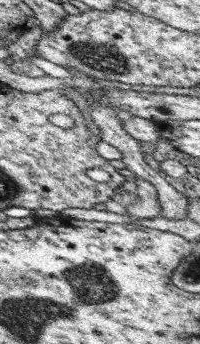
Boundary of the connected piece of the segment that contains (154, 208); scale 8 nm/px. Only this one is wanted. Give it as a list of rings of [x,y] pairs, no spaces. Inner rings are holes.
[[[133,177],[135,183],[135,193],[138,196],[138,200],[133,204],[126,207],[127,218],[130,221],[151,220],[151,218],[161,217],[161,210],[157,202],[157,195],[154,186],[141,177]]]

